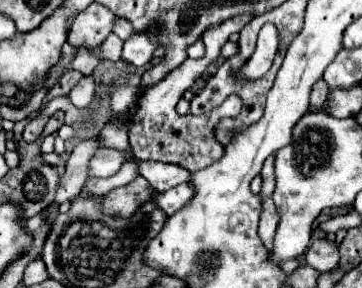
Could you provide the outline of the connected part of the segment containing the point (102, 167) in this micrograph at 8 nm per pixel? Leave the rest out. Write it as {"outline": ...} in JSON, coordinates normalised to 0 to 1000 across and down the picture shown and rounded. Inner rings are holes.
{"outline":[[[271,517],[243,566],[243,594],[254,615],[304,615],[337,580],[343,559],[348,559],[348,545],[331,524]]]}

